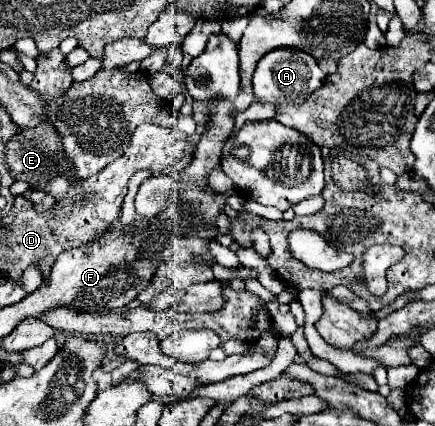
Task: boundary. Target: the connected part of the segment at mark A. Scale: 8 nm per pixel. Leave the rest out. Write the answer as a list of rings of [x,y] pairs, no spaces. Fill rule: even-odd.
[[[276,49],[258,61],[252,87],[258,101],[270,101],[276,105],[278,103],[304,103],[316,89],[324,85],[324,81],[326,81],[326,75],[320,71],[312,55],[306,55],[302,51],[292,51],[292,49]]]

